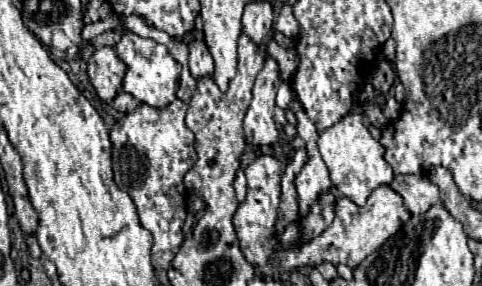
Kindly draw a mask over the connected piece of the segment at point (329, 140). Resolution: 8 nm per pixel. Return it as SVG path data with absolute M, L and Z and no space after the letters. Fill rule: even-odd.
M350 112L332 128L326 128L318 138L318 150L322 154L324 164L328 166L332 186L340 194L350 198L356 206L364 206L372 190L376 190L382 184L390 184L394 178L390 166L384 160L384 148L378 140L370 136L366 126L362 124L360 112Z

